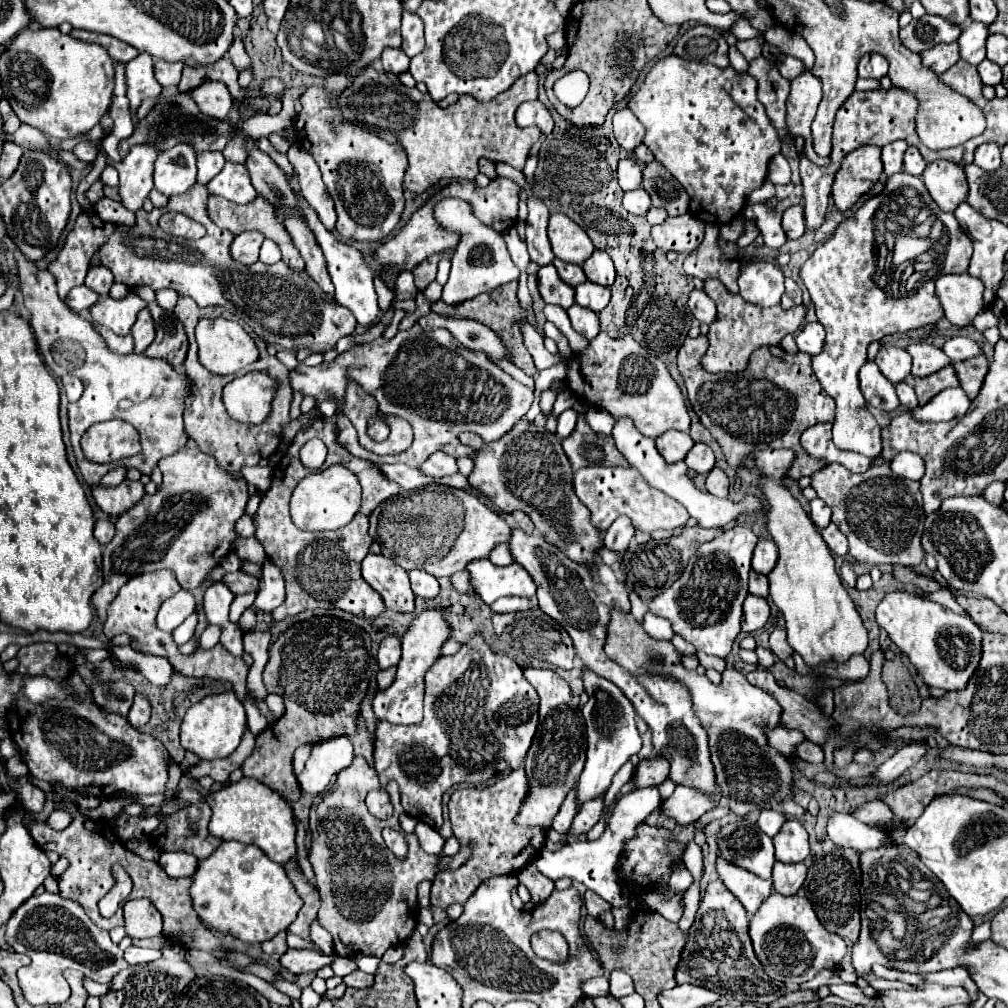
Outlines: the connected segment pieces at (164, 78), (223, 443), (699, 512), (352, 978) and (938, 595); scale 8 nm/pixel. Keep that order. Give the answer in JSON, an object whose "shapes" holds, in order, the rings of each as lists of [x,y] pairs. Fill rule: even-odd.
{"shapes":[[[[154,61],[154,77],[158,79],[158,83],[162,87],[170,87],[170,85],[178,85],[180,77],[182,77],[182,67],[178,63],[166,63],[166,61]]],[[[180,295],[178,303],[174,307],[176,317],[182,321],[184,331],[188,335],[188,353],[186,353],[186,361],[184,361],[184,373],[188,377],[188,381],[192,383],[192,391],[186,397],[186,409],[184,409],[184,423],[186,423],[186,433],[190,439],[196,441],[196,445],[204,451],[216,457],[218,465],[222,465],[224,469],[228,469],[228,473],[234,473],[234,477],[242,477],[240,475],[240,467],[244,465],[258,465],[260,459],[270,457],[278,445],[280,445],[280,435],[282,435],[282,427],[290,421],[290,401],[292,401],[292,389],[290,389],[290,381],[288,375],[290,371],[272,355],[268,355],[266,351],[266,343],[246,325],[246,331],[250,333],[250,337],[256,341],[258,349],[260,349],[260,357],[256,361],[256,365],[252,369],[256,371],[264,371],[268,373],[274,381],[276,381],[276,395],[272,401],[272,411],[266,417],[264,423],[260,425],[246,425],[240,423],[236,419],[232,419],[226,413],[226,407],[222,403],[222,387],[230,381],[230,375],[212,375],[208,369],[204,369],[198,361],[198,347],[196,347],[196,339],[194,339],[194,327],[198,323],[198,317],[224,317],[224,319],[236,319],[234,313],[230,313],[224,307],[204,307],[200,309],[196,305],[194,299]]],[[[620,417],[620,419],[614,421],[612,437],[614,437],[616,449],[626,457],[626,461],[628,461],[634,469],[638,469],[638,471],[642,473],[642,477],[646,477],[646,481],[648,481],[650,485],[654,485],[656,489],[660,489],[660,491],[664,491],[666,495],[670,495],[670,497],[674,497],[676,501],[680,501],[680,503],[688,509],[690,517],[698,519],[698,525],[702,525],[702,527],[716,527],[716,529],[720,529],[720,527],[724,527],[726,523],[736,521],[736,517],[738,517],[740,513],[765,512],[766,501],[759,497],[747,495],[742,501],[735,503],[728,498],[714,497],[714,495],[710,495],[708,491],[696,489],[696,485],[690,483],[690,479],[688,479],[688,473],[686,473],[688,467],[686,467],[686,463],[684,463],[684,461],[674,463],[674,465],[666,463],[666,461],[662,459],[662,455],[656,451],[654,439],[644,437],[644,435],[634,427],[632,419],[628,419],[628,417]]],[[[352,971],[350,975],[346,975],[344,977],[344,983],[348,985],[348,987],[370,987],[372,983],[374,983],[374,975],[370,975],[370,973],[362,973],[362,971]]],[[[942,585],[941,590],[934,593],[923,593],[920,594],[920,596],[930,601],[940,603],[942,606],[954,611],[955,613],[964,615],[964,617],[971,619],[970,616],[960,607],[960,605],[958,605],[955,598],[951,596],[951,593],[946,591],[948,591],[946,586]]]]}

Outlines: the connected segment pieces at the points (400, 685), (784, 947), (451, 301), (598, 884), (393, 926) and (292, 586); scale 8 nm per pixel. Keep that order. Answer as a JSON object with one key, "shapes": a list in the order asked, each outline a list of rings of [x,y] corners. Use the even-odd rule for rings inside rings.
{"shapes":[[[[424,609],[408,627],[402,637],[402,659],[398,663],[398,673],[388,689],[376,693],[372,707],[379,720],[387,720],[397,725],[412,725],[422,721],[422,677],[426,669],[440,657],[442,643],[450,637],[450,625],[446,623],[442,611]]],[[[772,893],[770,899],[762,903],[758,913],[750,921],[750,937],[754,945],[754,953],[762,963],[766,975],[772,981],[802,985],[814,979],[822,969],[834,971],[842,957],[848,953],[848,945],[836,933],[824,929],[818,921],[810,901],[800,895],[782,897],[780,893]]],[[[442,199],[436,205],[434,217],[450,231],[460,231],[460,243],[458,249],[452,257],[452,271],[450,271],[450,279],[444,285],[444,293],[442,293],[442,301],[448,305],[458,305],[464,303],[466,299],[472,299],[480,293],[488,293],[492,289],[496,289],[502,283],[508,281],[516,281],[520,271],[514,265],[514,261],[510,259],[510,253],[506,249],[506,243],[502,239],[500,233],[494,233],[494,229],[488,229],[486,225],[482,225],[472,213],[470,207],[458,199]]],[[[636,789],[632,793],[626,793],[622,797],[616,799],[610,817],[608,817],[608,825],[606,831],[600,835],[600,839],[594,841],[594,845],[588,845],[588,841],[574,841],[574,843],[566,843],[564,847],[550,851],[544,849],[542,855],[534,861],[534,865],[538,867],[540,873],[544,873],[550,879],[560,879],[560,877],[570,877],[580,881],[582,885],[586,885],[586,889],[596,891],[600,897],[604,897],[612,907],[628,907],[630,905],[630,891],[624,889],[624,885],[620,883],[618,875],[616,875],[616,865],[618,865],[618,857],[624,851],[624,845],[636,837],[636,829],[638,825],[646,823],[646,819],[650,817],[652,811],[660,809],[660,793],[658,789]]],[[[354,757],[352,765],[338,775],[332,789],[322,793],[310,809],[312,845],[308,859],[316,873],[322,903],[318,921],[332,933],[336,955],[348,959],[358,953],[382,957],[386,949],[400,945],[402,939],[408,939],[416,927],[418,883],[428,877],[434,879],[438,869],[446,869],[446,865],[460,865],[470,855],[470,849],[460,849],[454,857],[438,859],[422,851],[416,835],[406,835],[408,855],[404,859],[394,857],[386,849],[380,833],[384,827],[400,827],[398,815],[404,809],[400,805],[398,785],[396,781],[390,781],[388,785],[394,815],[384,821],[370,815],[364,803],[366,793],[376,787],[380,787],[376,769],[362,757]]],[[[336,415],[334,417],[316,417],[308,429],[296,433],[286,455],[274,467],[272,485],[266,491],[266,495],[258,507],[256,537],[264,545],[266,555],[282,569],[284,579],[286,579],[286,601],[278,609],[272,611],[272,621],[282,621],[286,617],[292,617],[306,609],[316,609],[316,607],[342,609],[342,611],[358,615],[358,617],[376,617],[386,609],[382,597],[374,589],[370,589],[370,585],[364,583],[364,579],[360,575],[360,563],[368,555],[370,545],[374,543],[374,539],[368,535],[370,513],[382,501],[394,497],[400,491],[400,487],[394,481],[390,481],[378,467],[374,467],[374,463],[350,457],[350,453],[346,453],[346,449],[336,447],[334,427],[336,427]],[[312,437],[322,439],[328,447],[328,459],[325,460],[319,471],[334,464],[344,465],[352,473],[356,473],[356,477],[364,489],[362,507],[360,507],[358,515],[346,527],[336,529],[336,531],[322,531],[322,533],[300,531],[298,527],[294,527],[290,513],[288,513],[288,503],[290,503],[290,495],[292,495],[294,487],[298,485],[300,479],[304,479],[310,473],[310,469],[306,469],[300,463],[298,451]]]]}

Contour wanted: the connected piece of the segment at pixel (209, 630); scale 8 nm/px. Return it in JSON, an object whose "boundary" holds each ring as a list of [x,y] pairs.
{"boundary":[[[209,624],[201,634],[199,647],[203,649],[211,649],[220,641],[221,629],[218,626]]]}

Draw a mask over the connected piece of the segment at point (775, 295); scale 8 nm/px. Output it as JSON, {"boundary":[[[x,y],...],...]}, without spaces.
{"boundary":[[[742,261],[740,273],[740,295],[762,307],[772,307],[780,303],[784,293],[784,273],[778,265],[764,261]]]}

